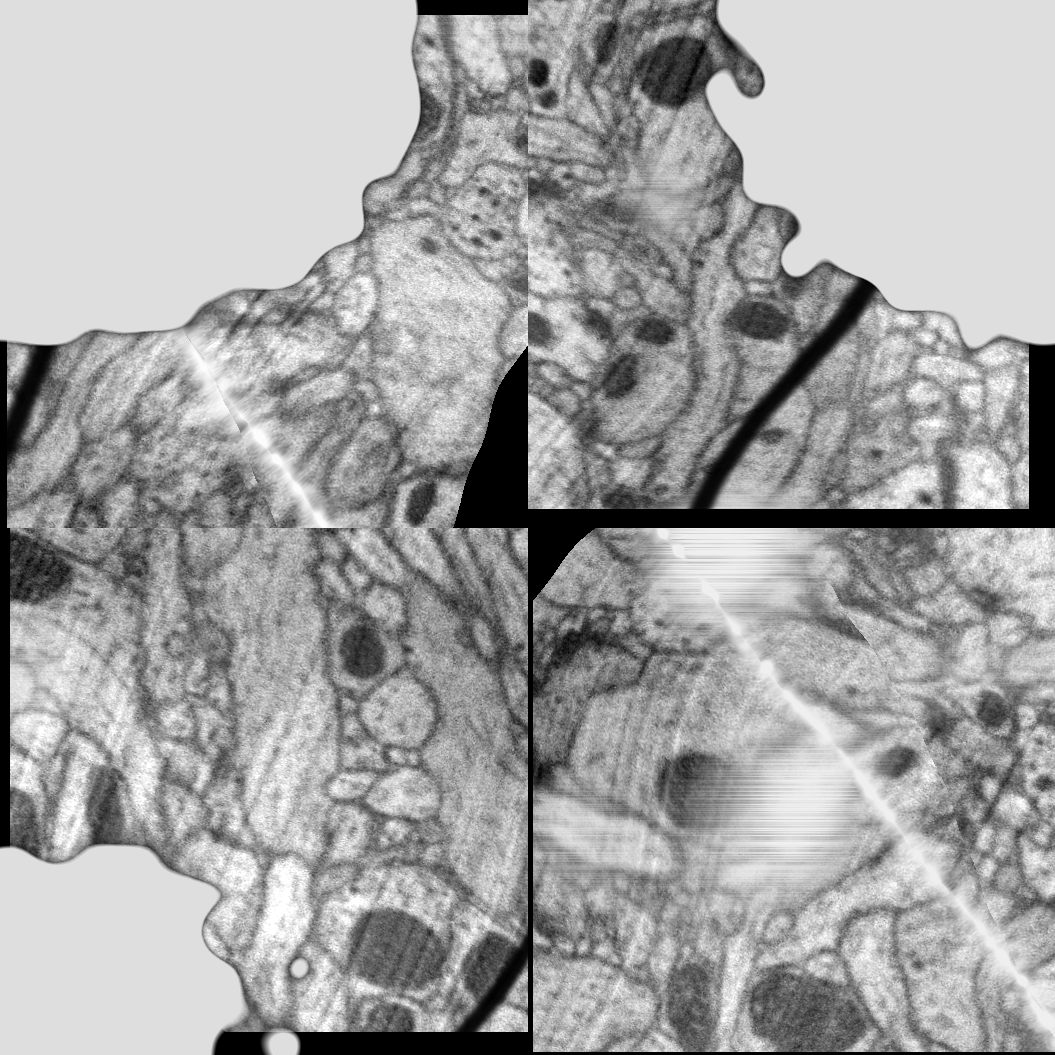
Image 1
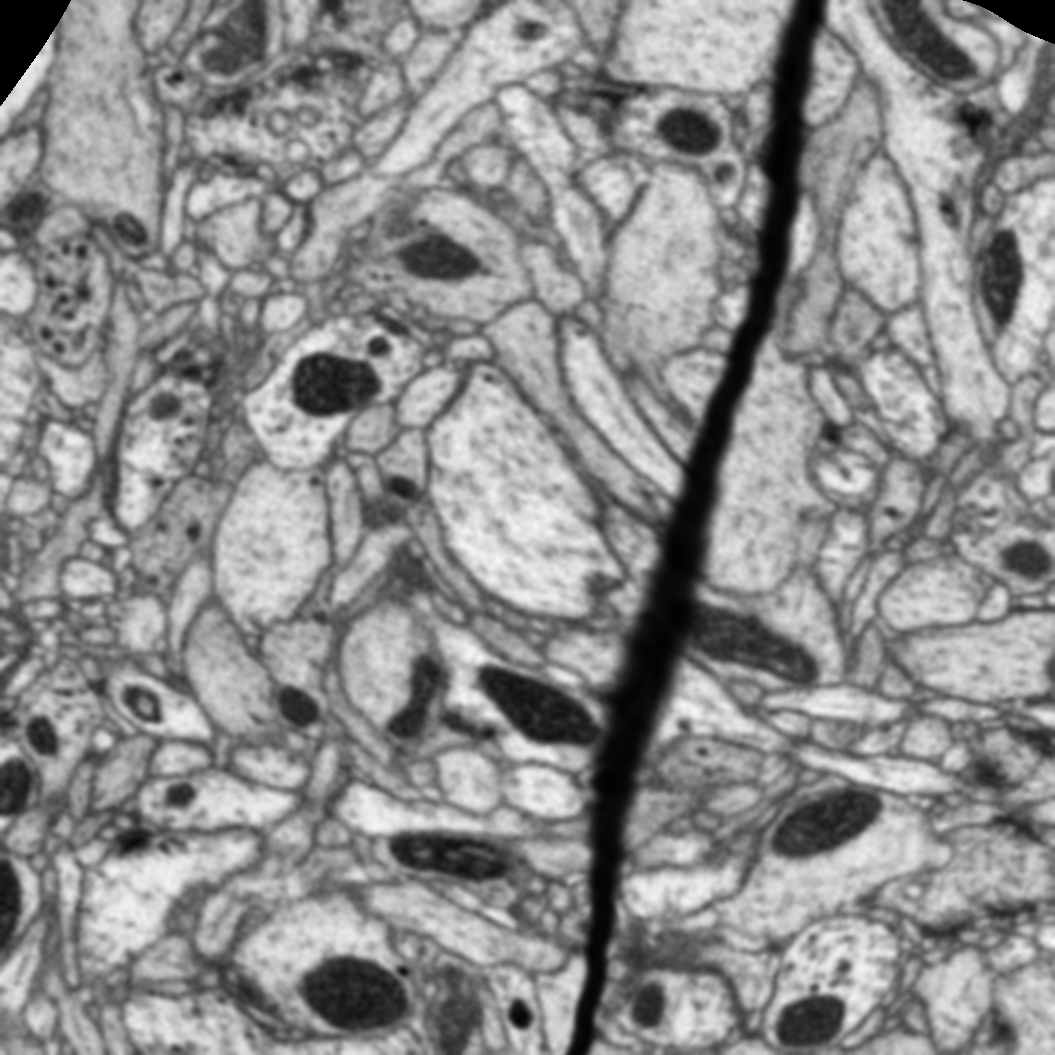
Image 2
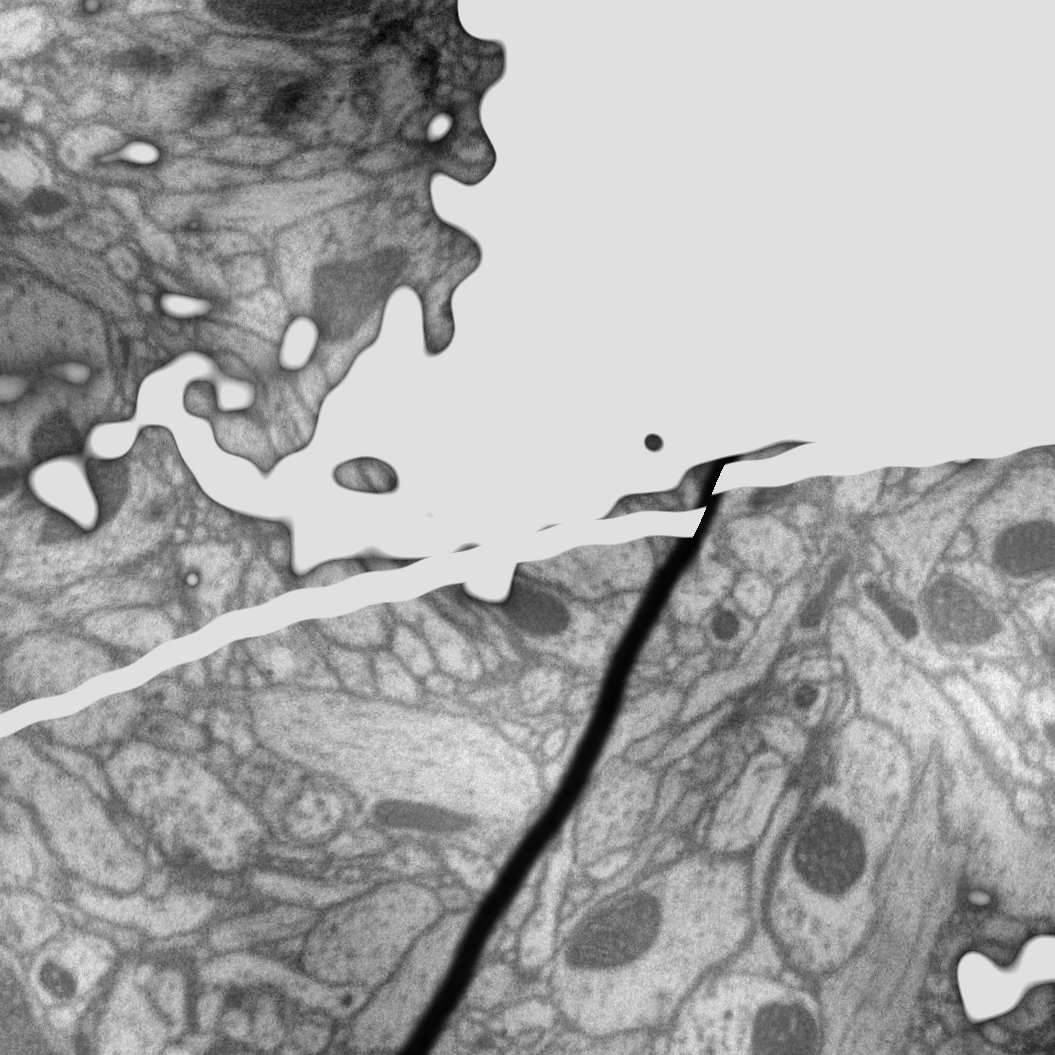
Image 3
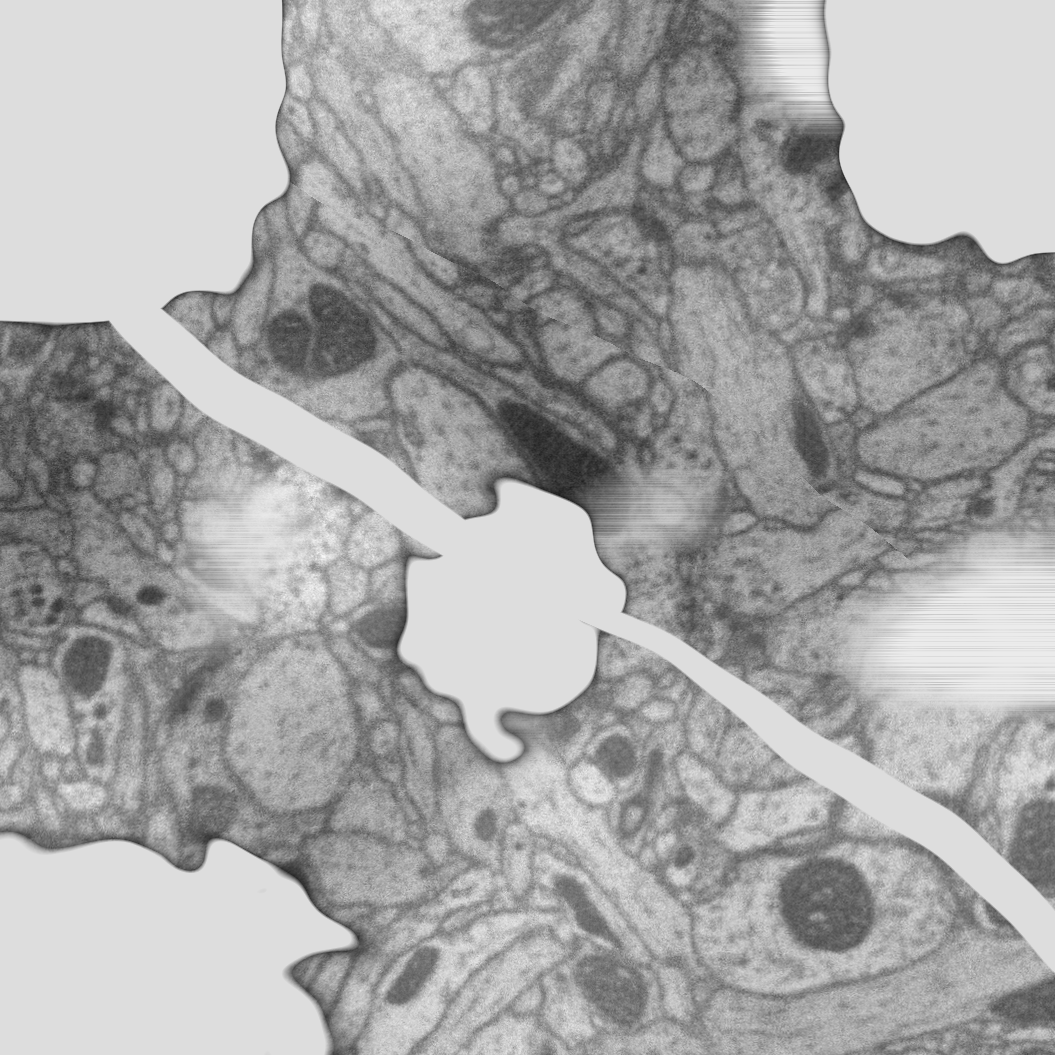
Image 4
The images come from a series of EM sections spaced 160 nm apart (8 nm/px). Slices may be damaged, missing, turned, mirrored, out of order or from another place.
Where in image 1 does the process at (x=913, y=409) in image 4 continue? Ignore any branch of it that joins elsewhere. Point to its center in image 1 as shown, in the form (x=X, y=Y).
(x=557, y=1013)

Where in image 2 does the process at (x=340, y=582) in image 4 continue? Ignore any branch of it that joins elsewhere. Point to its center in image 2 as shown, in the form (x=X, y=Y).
(x=375, y=428)

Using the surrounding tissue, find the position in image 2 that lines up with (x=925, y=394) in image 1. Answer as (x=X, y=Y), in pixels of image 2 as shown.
(x=138, y=561)

